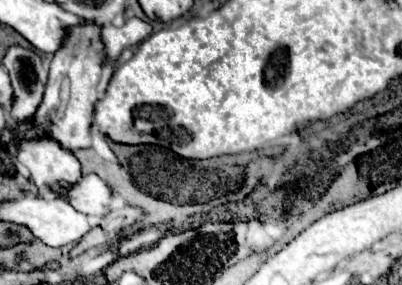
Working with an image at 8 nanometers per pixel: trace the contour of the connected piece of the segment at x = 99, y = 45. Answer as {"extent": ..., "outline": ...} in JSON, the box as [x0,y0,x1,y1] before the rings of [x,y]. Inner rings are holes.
{"extent":[20,21,104,151],"outline":[[[82,21],[66,29],[60,49],[52,55],[48,83],[44,91],[44,101],[36,111],[36,125],[20,127],[22,137],[36,137],[40,133],[52,135],[62,147],[74,151],[80,147],[90,147],[92,115],[98,101],[98,81],[104,67],[104,43],[100,41],[100,25],[92,21]]]}

